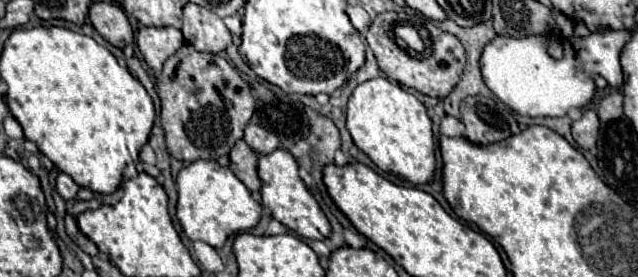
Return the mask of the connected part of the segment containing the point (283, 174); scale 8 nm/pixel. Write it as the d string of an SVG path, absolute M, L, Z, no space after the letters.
M277 148L275 152L271 152L267 156L261 156L261 160L259 160L259 176L261 176L261 182L263 182L263 188L261 188L263 206L267 206L271 210L275 220L279 220L291 232L295 232L295 234L299 234L303 238L325 240L331 234L331 224L329 224L327 216L323 214L323 210L319 208L313 194L305 188L305 184L303 184L303 180L299 176L297 160L293 158L293 154L289 150Z

